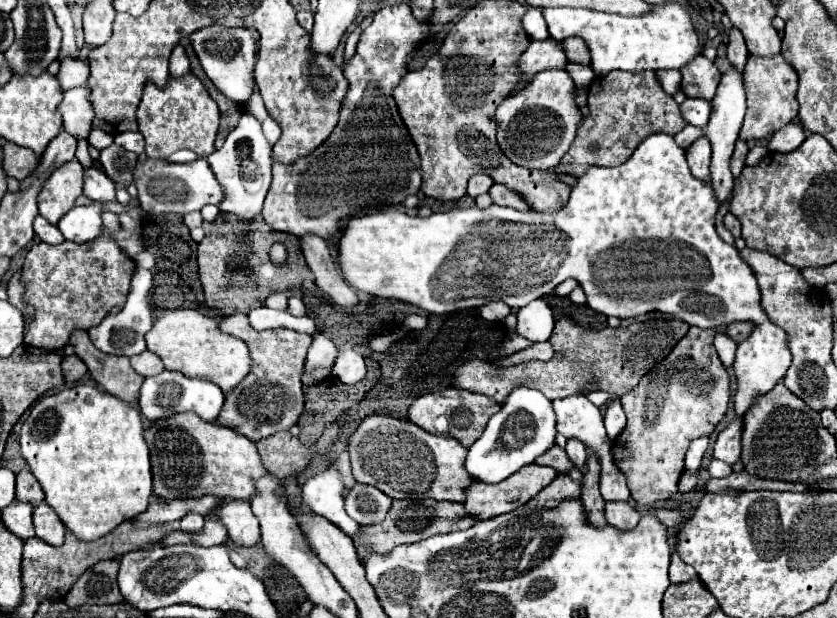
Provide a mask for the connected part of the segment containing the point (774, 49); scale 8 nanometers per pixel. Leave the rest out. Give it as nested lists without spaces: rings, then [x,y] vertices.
[[[746,14],[728,16],[730,22],[744,34],[748,52],[752,56],[776,56],[780,54],[780,36],[770,24],[774,16],[766,14]]]

